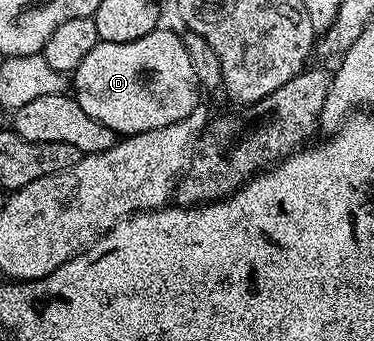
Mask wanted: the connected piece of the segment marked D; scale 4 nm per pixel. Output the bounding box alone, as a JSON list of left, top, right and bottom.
[72,29,200,137]

